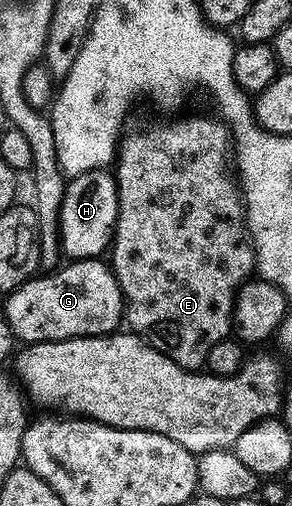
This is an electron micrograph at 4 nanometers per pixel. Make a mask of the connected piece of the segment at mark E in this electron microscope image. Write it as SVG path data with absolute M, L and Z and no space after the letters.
M186 115L183 119L170 119L167 123L132 124L131 122L128 127L131 135L126 133L121 136L117 146L116 166L112 171L119 191L119 213L112 246L108 251L108 256L110 255L108 263L120 285L125 326L130 326L127 328L133 334L151 347L158 348L185 371L196 372L201 372L205 368L208 349L212 349L212 345L224 341L231 334L234 296L238 288L256 271L254 245L246 229L246 208L234 168L234 141L230 128L222 122L221 118L211 115Z

